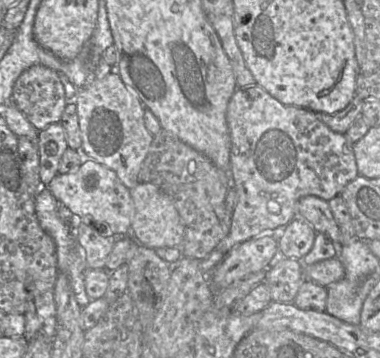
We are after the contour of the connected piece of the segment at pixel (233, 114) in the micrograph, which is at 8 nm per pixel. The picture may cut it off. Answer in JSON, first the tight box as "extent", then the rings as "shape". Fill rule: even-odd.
{"extent":[200,84,359,277],"shape":[[[257,84],[237,88],[234,92],[226,119],[231,139],[230,174],[237,203],[232,212],[229,234],[206,258],[200,260],[201,270],[208,277],[240,243],[265,233],[279,233],[297,217],[297,205],[301,198],[315,195],[328,202],[339,196],[345,186],[359,175],[353,145],[346,135],[336,133],[324,124],[318,114],[324,113],[284,105]]]}

